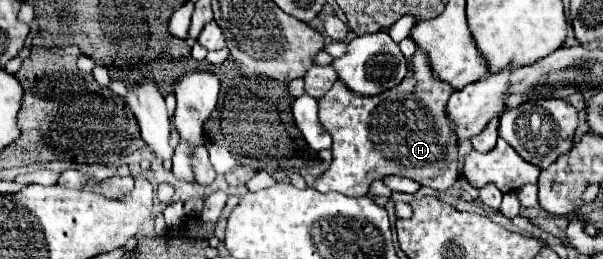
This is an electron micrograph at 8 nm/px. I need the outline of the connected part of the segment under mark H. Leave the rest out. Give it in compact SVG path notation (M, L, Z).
M421 49L413 55L405 79L375 97L353 93L337 79L319 99L319 123L333 137L333 161L313 187L321 193L337 191L347 197L363 197L369 185L385 175L407 177L435 191L453 187L459 177L459 145L453 121L445 113L445 105L453 93L455 89L447 81L435 77Z

